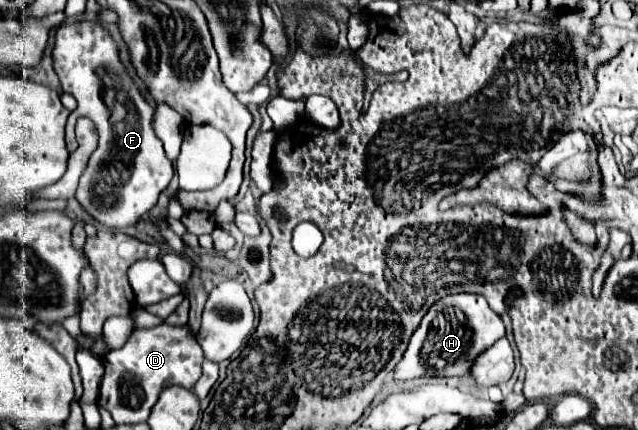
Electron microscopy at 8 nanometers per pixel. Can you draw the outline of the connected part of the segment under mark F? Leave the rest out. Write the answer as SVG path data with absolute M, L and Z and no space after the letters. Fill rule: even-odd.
M85 20L85 22L61 24L55 32L55 46L53 46L51 58L53 58L53 70L61 80L63 92L73 94L77 100L77 108L69 114L69 120L67 120L65 140L68 151L73 152L78 146L75 136L75 120L77 118L81 118L81 116L91 118L99 130L99 146L89 158L89 166L87 166L85 174L81 176L75 198L95 220L99 220L107 228L135 226L137 220L143 216L143 212L151 210L157 204L159 194L169 186L169 182L173 178L173 164L165 156L163 144L153 130L155 108L141 94L135 80L127 74L127 70L119 58L117 42L109 34L109 30L101 26L101 22ZM103 98L123 98L123 104L119 104L117 110L115 108L111 110Z

